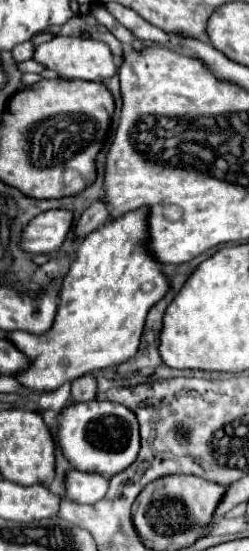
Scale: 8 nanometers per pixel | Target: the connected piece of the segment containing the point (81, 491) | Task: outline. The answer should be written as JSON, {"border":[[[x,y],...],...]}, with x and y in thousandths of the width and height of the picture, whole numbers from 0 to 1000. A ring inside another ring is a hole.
{"border":[[[285,855],[261,873],[261,898],[309,913],[390,913],[422,902],[438,884],[430,862]]]}

